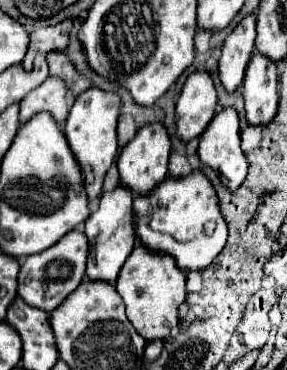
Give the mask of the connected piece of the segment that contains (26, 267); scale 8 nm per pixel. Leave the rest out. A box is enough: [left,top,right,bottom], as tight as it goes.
[18,229,88,313]

